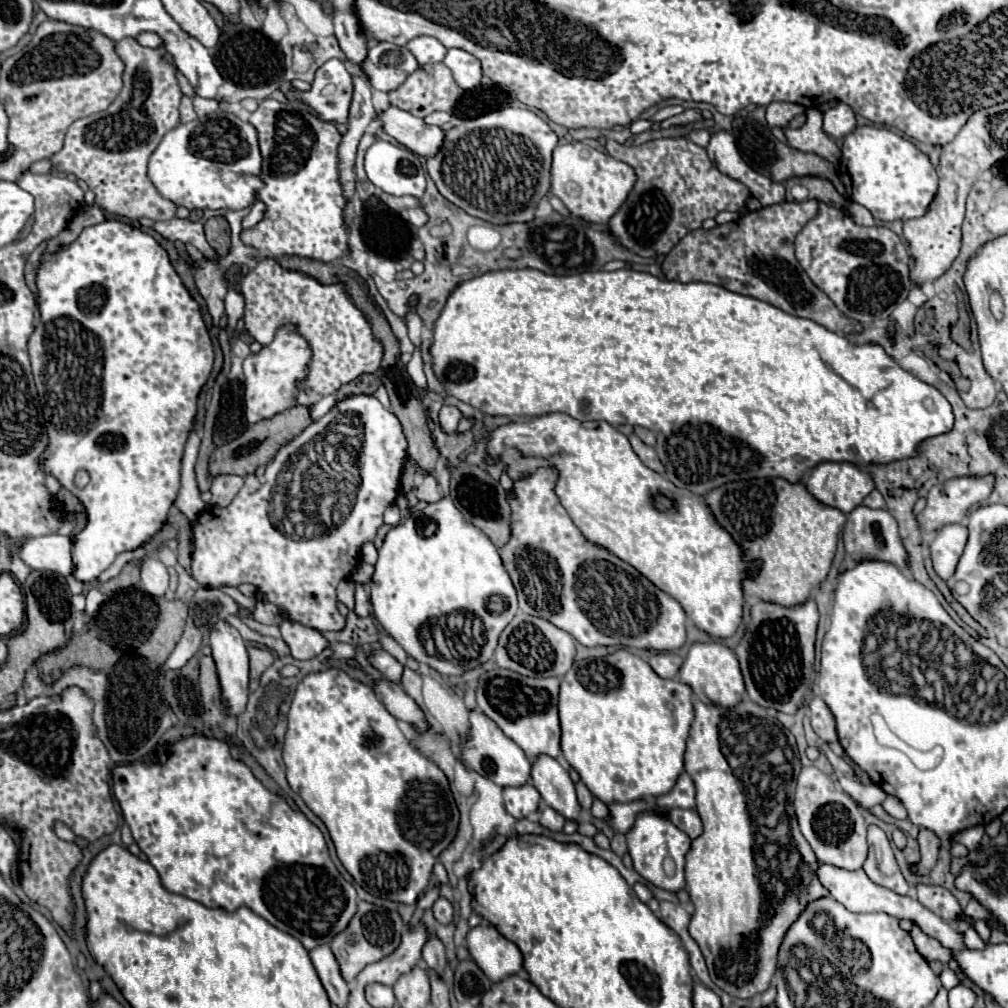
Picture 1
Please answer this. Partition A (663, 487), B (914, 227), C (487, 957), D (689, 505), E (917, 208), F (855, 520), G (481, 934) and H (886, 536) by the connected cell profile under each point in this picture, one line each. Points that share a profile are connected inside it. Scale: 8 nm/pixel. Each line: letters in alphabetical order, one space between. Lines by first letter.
A D
B
C G
E
F H

